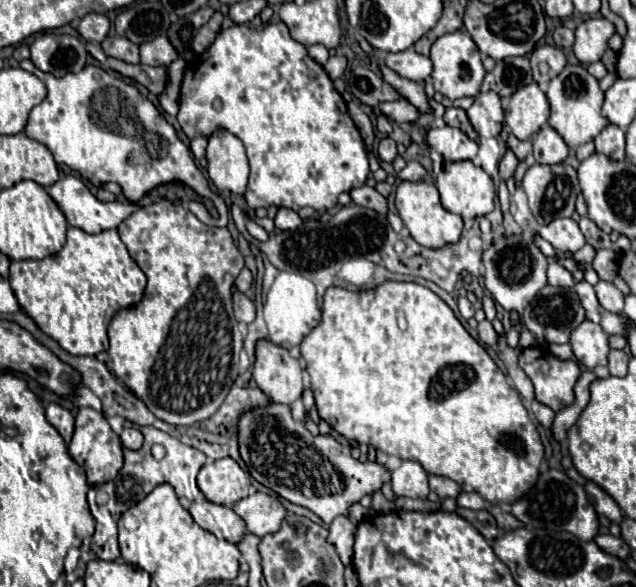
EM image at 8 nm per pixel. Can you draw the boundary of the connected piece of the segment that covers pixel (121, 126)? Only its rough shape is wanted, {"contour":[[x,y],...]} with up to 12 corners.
{"contour":[[100,66],[48,88],[24,132],[130,202],[166,182],[216,200],[190,148]]}

